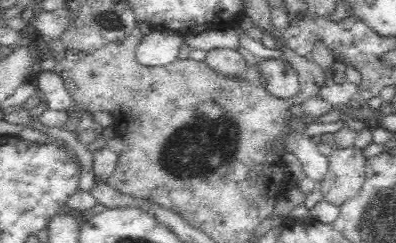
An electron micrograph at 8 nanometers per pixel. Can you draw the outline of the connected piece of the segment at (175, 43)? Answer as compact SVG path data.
M170 30L150 31L144 41L137 45L138 63L146 68L166 69L171 61L178 60L179 50L185 38Z

